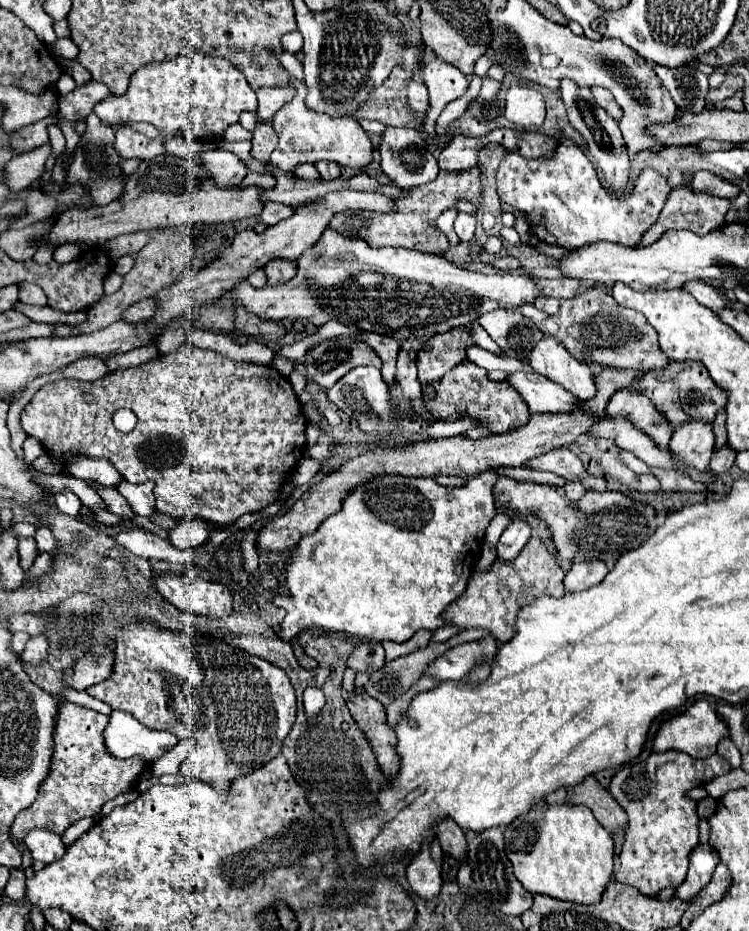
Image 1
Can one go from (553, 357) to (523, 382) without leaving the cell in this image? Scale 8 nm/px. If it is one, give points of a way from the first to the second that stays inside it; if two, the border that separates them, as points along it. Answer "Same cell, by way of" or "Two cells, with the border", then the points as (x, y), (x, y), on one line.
Two cells, with the border (532, 371), (563, 386), (582, 402)

